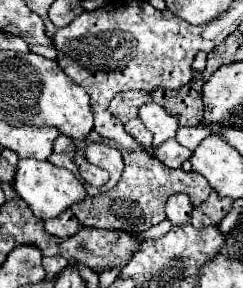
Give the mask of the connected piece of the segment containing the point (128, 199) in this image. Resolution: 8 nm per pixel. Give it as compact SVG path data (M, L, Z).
M122 150L122 156L124 156L126 166L124 166L122 178L116 184L116 188L97 197L88 196L80 204L72 206L72 212L76 214L76 218L80 220L82 226L106 228L106 230L116 228L116 230L130 230L130 232L146 232L150 226L160 224L166 218L164 204L170 194L186 192L190 196L192 204L198 206L200 202L204 202L208 198L208 194L212 190L208 180L202 174L198 174L194 170L186 172L182 168L172 170L144 150L136 150L136 152Z

